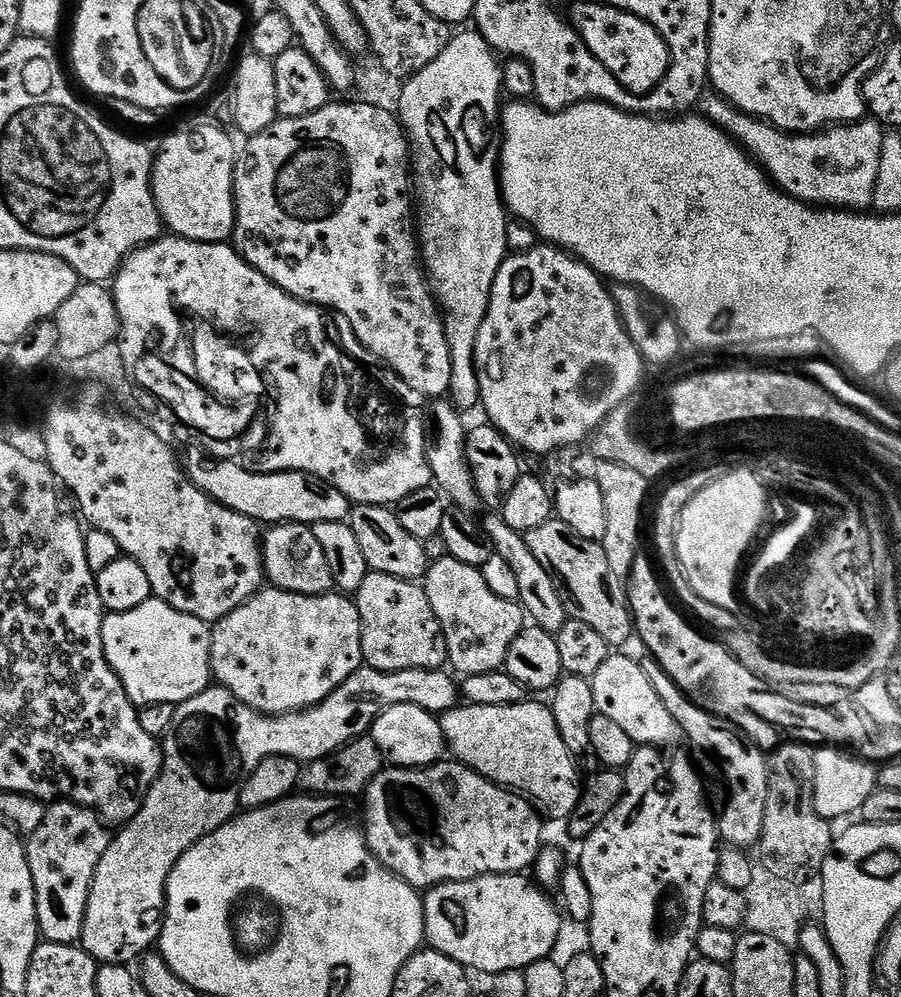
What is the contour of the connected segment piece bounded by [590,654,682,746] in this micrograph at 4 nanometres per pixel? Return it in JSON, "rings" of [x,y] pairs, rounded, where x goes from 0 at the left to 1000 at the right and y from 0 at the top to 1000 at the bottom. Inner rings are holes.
{"rings":[[[676,656],[673,664],[664,671],[655,683],[659,692],[661,713],[673,720],[681,720],[695,736],[708,748],[738,748],[746,746],[757,738],[752,724],[748,724],[748,716],[739,712],[739,708],[730,700],[726,688],[721,688],[721,680],[709,670],[703,659],[696,656]]]}

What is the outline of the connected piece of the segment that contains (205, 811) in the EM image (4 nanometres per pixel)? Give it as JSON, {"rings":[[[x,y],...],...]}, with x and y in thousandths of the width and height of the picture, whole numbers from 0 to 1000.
{"rings":[[[401,668],[393,676],[388,676],[388,680],[384,680],[382,686],[375,688],[375,692],[371,692],[371,696],[366,696],[366,700],[362,700],[356,706],[351,706],[346,710],[336,710],[334,714],[316,714],[314,718],[300,718],[292,714],[285,714],[277,707],[266,703],[255,692],[243,688],[233,688],[224,696],[205,702],[203,706],[196,709],[195,729],[191,731],[189,737],[185,739],[184,745],[181,747],[182,767],[175,776],[175,780],[169,785],[164,795],[161,796],[153,816],[149,816],[149,820],[130,834],[133,835],[130,839],[128,836],[121,842],[118,857],[113,857],[113,865],[109,865],[109,873],[104,873],[104,885],[100,889],[100,905],[95,905],[95,925],[91,929],[91,937],[88,941],[88,946],[91,948],[93,954],[99,955],[107,962],[108,968],[135,967],[142,969],[148,965],[154,964],[176,944],[178,935],[182,931],[182,916],[186,913],[186,882],[193,873],[193,869],[198,865],[198,861],[202,861],[202,857],[206,857],[206,853],[211,853],[211,849],[215,849],[223,841],[232,839],[234,835],[242,832],[248,826],[253,825],[259,818],[263,817],[264,811],[266,810],[266,790],[273,784],[273,780],[277,780],[277,776],[282,776],[282,772],[286,772],[286,764],[291,764],[297,758],[321,758],[334,764],[362,760],[366,755],[376,752],[376,750],[383,750],[391,742],[398,742],[401,738],[405,737],[412,731],[413,725],[433,708],[458,706],[459,708],[468,708],[468,712],[473,712],[474,714],[485,716],[495,715],[501,710],[507,709],[508,706],[507,683],[505,686],[495,675],[496,673],[487,670],[421,674],[414,670]]]}

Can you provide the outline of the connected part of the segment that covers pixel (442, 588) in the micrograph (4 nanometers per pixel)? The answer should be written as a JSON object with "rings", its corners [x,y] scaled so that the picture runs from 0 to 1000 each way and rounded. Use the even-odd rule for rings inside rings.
{"rings":[[[503,558],[476,565],[468,589],[486,620],[497,649],[497,666],[511,673],[512,679],[554,674],[566,652],[566,644],[584,628],[584,615],[574,603],[553,600],[539,588],[536,573],[527,566],[508,564]]]}

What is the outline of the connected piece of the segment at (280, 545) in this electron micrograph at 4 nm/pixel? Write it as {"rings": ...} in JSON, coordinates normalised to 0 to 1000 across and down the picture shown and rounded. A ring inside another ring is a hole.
{"rings":[[[309,526],[299,529],[292,535],[291,549],[293,576],[301,589],[341,598],[363,598],[370,593],[371,576],[366,564],[362,564],[362,552],[357,552],[343,527]]]}

